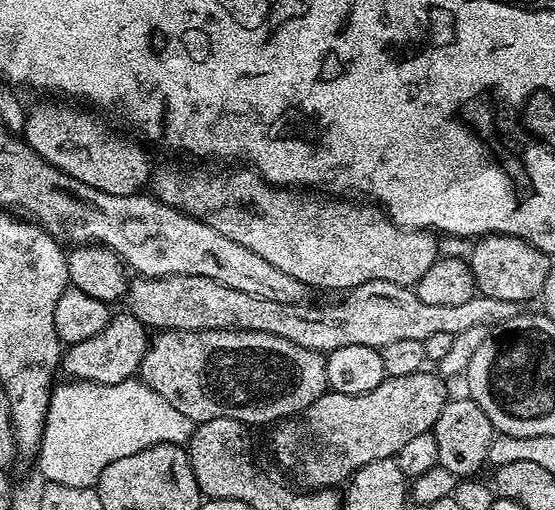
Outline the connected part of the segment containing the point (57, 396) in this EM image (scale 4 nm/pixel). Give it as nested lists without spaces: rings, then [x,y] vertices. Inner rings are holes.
[[[136,377],[110,386],[65,380],[62,386],[60,383],[53,387],[35,463],[46,483],[87,489],[96,487],[103,468],[115,460],[164,442],[176,446],[188,443],[194,429],[195,423],[179,408],[171,408],[159,392]]]

